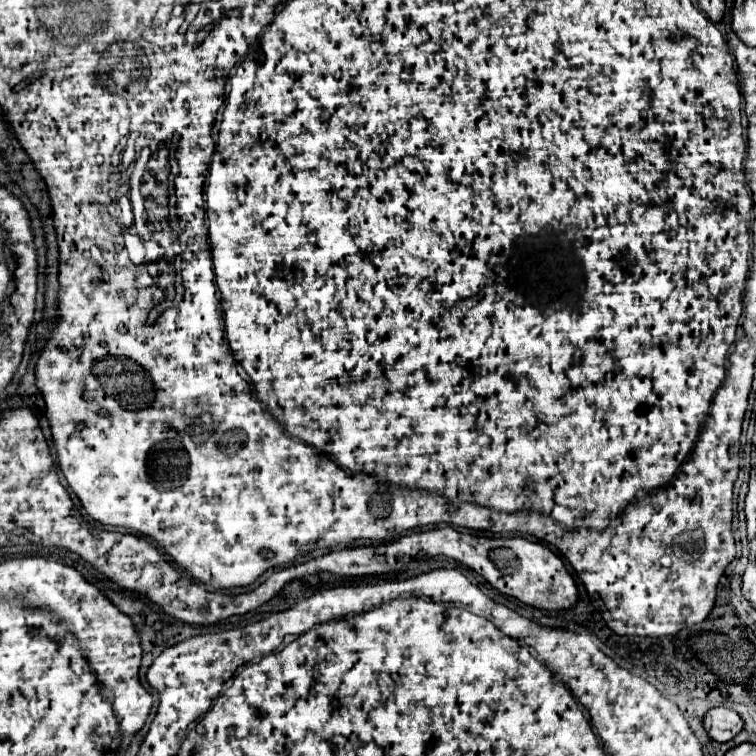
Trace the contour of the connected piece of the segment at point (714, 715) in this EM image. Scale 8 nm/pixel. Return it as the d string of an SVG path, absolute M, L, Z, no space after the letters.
M715 707L705 715L705 731L719 743L731 741L735 735L739 735L745 727L745 721L739 713L727 707Z

